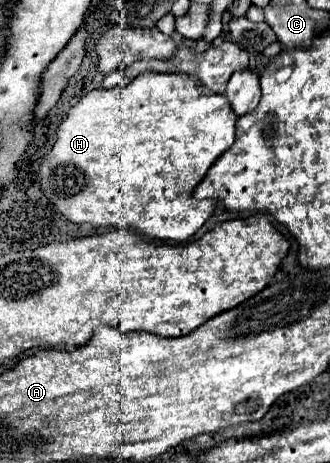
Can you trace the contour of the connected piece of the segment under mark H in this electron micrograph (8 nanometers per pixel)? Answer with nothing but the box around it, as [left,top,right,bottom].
[40,72,236,242]

